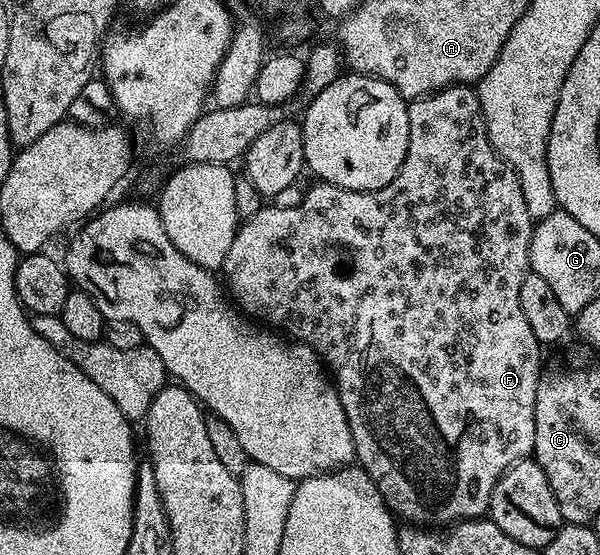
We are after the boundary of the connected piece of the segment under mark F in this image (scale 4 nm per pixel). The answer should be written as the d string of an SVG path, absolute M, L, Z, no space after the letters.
M454 84L445 86L442 90L434 90L426 98L418 98L408 103L409 108L409 139L407 140L407 156L391 184L387 184L378 190L348 190L339 188L330 182L320 180L314 181L314 186L310 190L306 189L301 195L301 202L295 208L279 208L276 204L262 205L255 216L244 219L238 225L235 240L231 240L231 248L227 252L227 260L223 267L224 285L231 295L232 301L250 319L288 336L290 339L303 342L316 352L318 358L327 367L328 373L335 379L337 395L343 404L343 412L347 416L347 424L351 428L351 440L353 441L353 453L356 461L362 470L371 476L375 488L383 496L385 505L393 511L398 519L406 518L404 521L409 524L416 524L421 528L449 528L458 522L468 522L475 518L480 518L488 511L491 492L495 484L504 476L505 471L519 462L523 458L532 455L533 445L535 444L535 400L537 399L537 385L543 373L541 367L541 353L543 347L541 343L535 340L535 332L531 332L531 327L523 317L523 308L519 308L519 288L523 288L523 280L531 272L529 269L529 245L535 220L527 212L527 204L523 200L523 188L519 184L519 176L507 165L497 154L497 150L491 144L488 132L485 131L485 122L481 119L481 105L476 89L469 84Z

